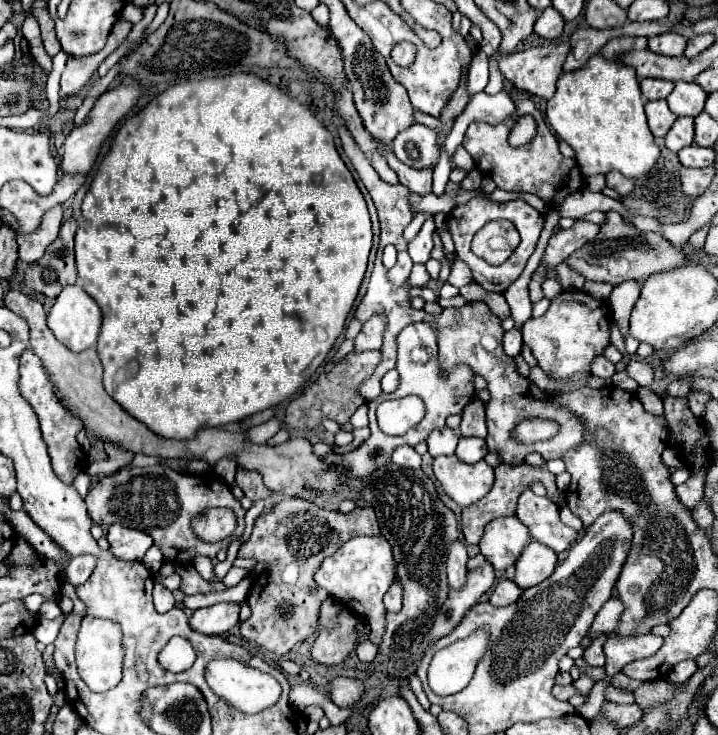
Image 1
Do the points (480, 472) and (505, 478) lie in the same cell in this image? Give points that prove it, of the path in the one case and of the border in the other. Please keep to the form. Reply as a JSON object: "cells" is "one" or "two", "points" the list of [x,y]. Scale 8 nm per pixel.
{"cells":"two","points":[[463,507],[475,504],[490,492],[495,482],[495,469]]}

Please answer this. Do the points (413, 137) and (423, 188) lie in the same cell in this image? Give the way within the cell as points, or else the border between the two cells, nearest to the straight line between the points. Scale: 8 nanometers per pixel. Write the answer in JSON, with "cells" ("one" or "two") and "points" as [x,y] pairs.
{"cells":"two","points":[[392,149],[394,151],[394,154],[398,157],[398,160],[406,164],[406,166],[410,166],[410,168],[433,169]]}

